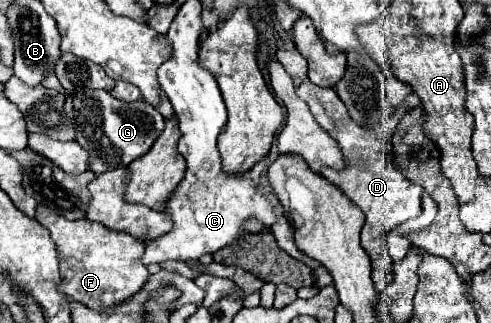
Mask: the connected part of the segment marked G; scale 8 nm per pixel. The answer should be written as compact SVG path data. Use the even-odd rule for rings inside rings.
M91 89L67 95L65 111L69 119L73 119L73 127L77 131L77 143L85 147L85 151L89 151L91 155L89 169L97 175L119 167L129 167L131 161L143 157L151 149L155 139L161 135L165 123L161 113L151 103L117 101L109 91L103 89Z

